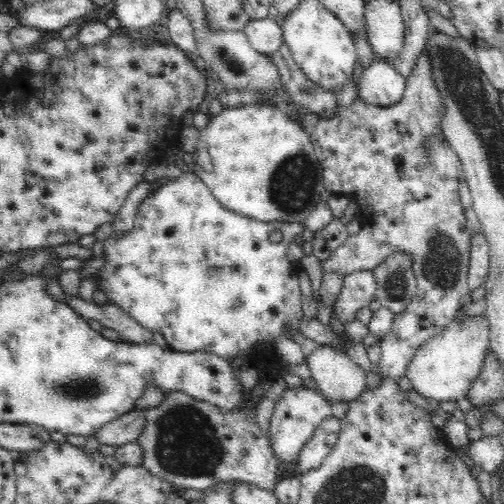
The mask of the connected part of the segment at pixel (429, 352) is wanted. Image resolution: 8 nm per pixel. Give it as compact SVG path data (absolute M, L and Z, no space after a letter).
M485 315L467 316L458 322L452 320L435 337L415 350L407 364L405 376L412 388L426 399L457 401L465 396L478 376L489 348L489 326Z

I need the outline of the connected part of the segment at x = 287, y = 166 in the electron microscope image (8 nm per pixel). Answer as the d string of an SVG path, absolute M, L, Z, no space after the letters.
M258 102L256 104L250 104L250 106L240 105L238 107L223 108L219 114L209 116L209 121L206 127L199 130L199 138L195 146L195 151L201 148L206 148L210 154L212 160L212 172L202 169L197 161L192 165L192 170L206 183L206 186L214 195L214 198L216 198L224 208L231 210L232 212L243 214L244 216L262 222L286 221L302 223L304 218L308 218L308 216L314 212L316 204L322 200L320 194L322 194L322 191L325 189L325 185L323 184L323 168L319 158L316 156L316 151L314 150L311 138L309 137L309 131L305 129L301 123L292 120L278 107Z

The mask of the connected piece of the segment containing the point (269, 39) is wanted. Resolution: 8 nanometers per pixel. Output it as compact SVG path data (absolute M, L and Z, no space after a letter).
M272 18L250 20L243 29L252 48L260 54L270 55L284 43L284 31Z

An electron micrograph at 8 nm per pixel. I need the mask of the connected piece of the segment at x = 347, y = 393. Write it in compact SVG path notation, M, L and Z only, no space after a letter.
M328 344L319 345L305 359L314 389L330 403L356 400L368 389L366 372L348 355Z

